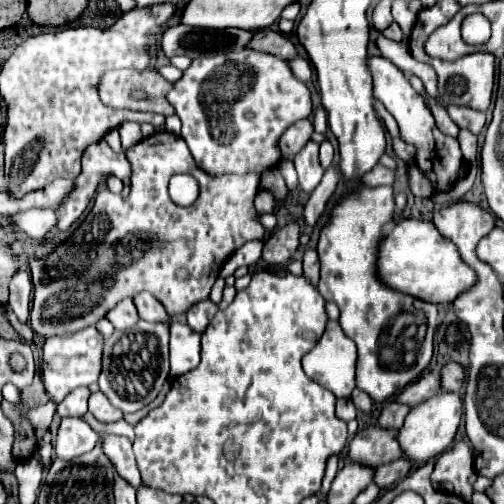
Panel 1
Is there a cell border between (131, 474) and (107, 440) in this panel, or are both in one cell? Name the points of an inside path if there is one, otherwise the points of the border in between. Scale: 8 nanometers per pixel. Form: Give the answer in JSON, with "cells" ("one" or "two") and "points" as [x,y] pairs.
{"cells":"one","points":[[120,460]]}

